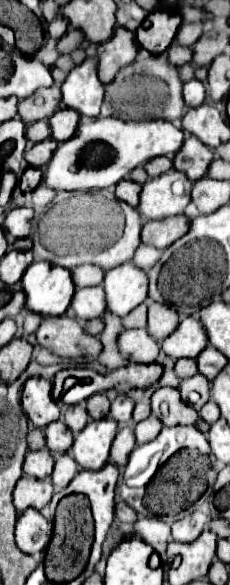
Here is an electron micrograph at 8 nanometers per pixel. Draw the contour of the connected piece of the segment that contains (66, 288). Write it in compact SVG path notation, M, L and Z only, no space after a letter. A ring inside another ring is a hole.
M48 261L32 263L22 277L22 285L26 291L26 309L50 317L64 315L76 291L72 273Z

